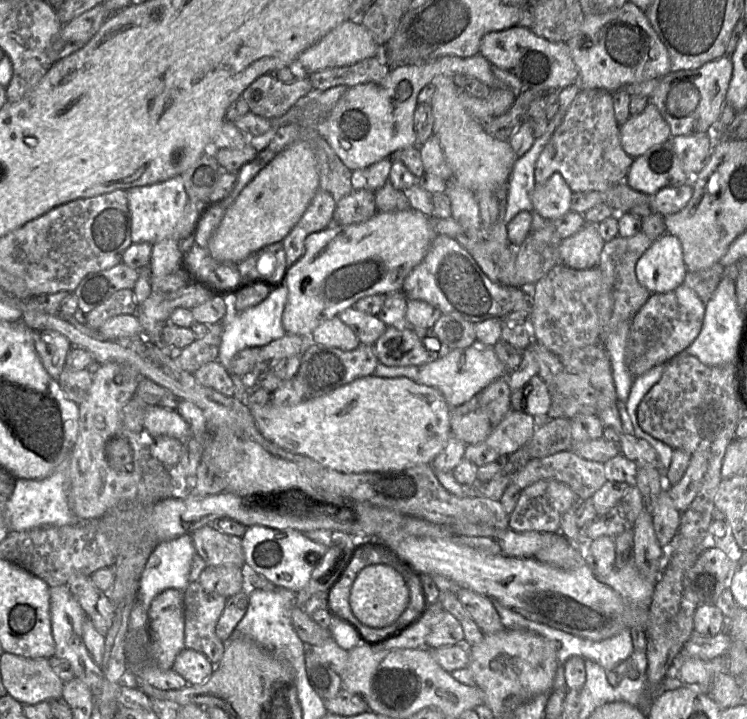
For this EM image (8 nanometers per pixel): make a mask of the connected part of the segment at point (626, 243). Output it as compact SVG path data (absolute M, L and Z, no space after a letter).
M639 232L632 237L616 236L605 242L600 254L597 267L602 274L602 287L597 302L597 313L600 324L600 342L605 346L608 335L613 332L617 326L632 317L649 299L651 293L637 279L636 263L642 254L654 242L643 232Z

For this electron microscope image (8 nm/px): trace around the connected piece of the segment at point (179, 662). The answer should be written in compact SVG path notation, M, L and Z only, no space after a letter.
M184 648L176 657L171 669L185 678L188 684L201 684L214 671L214 664L201 652Z

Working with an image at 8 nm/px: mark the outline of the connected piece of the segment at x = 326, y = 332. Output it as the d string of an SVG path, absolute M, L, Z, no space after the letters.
M339 316L322 322L312 331L310 338L313 343L344 351L353 350L360 344L356 334Z

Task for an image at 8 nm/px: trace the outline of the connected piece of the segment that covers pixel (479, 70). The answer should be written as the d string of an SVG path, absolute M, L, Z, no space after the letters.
M478 54L469 58L446 56L422 65L391 67L381 83L359 84L349 87L322 122L322 134L351 170L366 168L397 150L417 146L414 113L420 91L439 75L453 77L462 74L476 78L491 89L503 87L493 74L490 62Z

